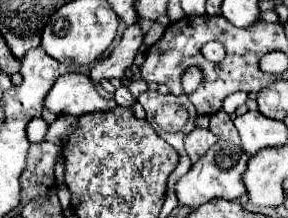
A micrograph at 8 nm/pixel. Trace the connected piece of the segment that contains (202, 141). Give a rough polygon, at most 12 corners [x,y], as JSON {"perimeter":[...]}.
{"perimeter":[[193,129],[185,139],[185,151],[195,163],[217,137],[209,129]]}

